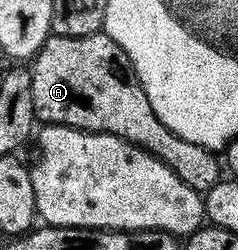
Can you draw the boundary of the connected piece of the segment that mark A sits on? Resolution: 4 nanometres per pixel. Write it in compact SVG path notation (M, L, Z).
M101 31L94 35L82 35L81 37L57 37L49 35L46 43L37 51L30 62L32 70L32 98L34 99L34 111L37 122L44 125L65 125L74 129L81 129L87 133L109 133L118 135L122 139L132 141L147 153L153 153L158 159L162 159L186 183L198 194L205 194L214 187L214 183L222 180L222 161L213 150L206 147L198 147L198 143L190 143L174 131L167 129L158 119L146 91L140 85L136 72L132 70L132 64L128 57L110 39L108 34Z

